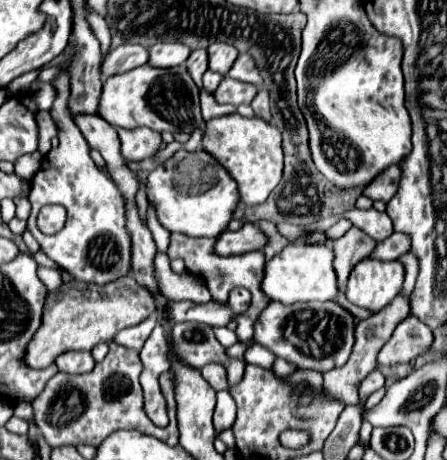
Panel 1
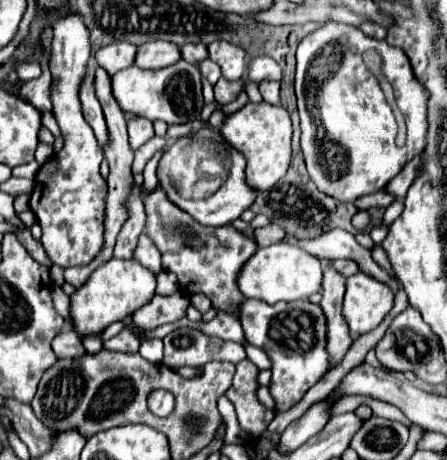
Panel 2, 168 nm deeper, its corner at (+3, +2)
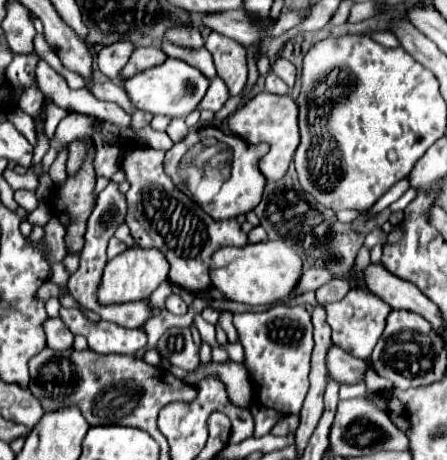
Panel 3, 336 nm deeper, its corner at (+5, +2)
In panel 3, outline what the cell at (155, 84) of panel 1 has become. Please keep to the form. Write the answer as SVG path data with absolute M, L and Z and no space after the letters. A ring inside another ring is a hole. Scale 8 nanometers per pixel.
M168 59L164 65L156 65L130 79L124 79L124 89L126 89L128 97L132 99L134 107L138 107L138 109L150 111L154 115L186 117L202 101L202 97L208 89L208 83L210 81L202 73L198 73L198 69L194 69L192 65L186 65L186 61Z

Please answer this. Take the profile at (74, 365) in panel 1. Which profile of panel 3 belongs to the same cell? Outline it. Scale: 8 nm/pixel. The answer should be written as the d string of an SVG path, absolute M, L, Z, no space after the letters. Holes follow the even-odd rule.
M48 319L44 323L44 333L46 333L46 343L50 349L70 349L74 335L70 333L70 329L66 329L66 325L62 325L60 319Z

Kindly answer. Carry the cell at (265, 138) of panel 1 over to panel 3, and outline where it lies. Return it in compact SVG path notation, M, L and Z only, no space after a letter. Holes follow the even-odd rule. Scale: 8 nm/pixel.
M258 93L252 97L244 107L240 107L236 113L228 117L228 127L234 135L242 137L248 143L270 143L270 153L266 153L260 161L260 171L268 181L280 181L288 165L294 157L294 151L300 141L298 133L298 105L290 95L272 95L272 93Z

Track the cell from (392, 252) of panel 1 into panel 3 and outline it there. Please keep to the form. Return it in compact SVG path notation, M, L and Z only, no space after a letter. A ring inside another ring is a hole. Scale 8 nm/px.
M306 269L302 273L302 281L298 281L298 295L304 295L306 291L316 291L320 285L328 283L332 279L328 269Z

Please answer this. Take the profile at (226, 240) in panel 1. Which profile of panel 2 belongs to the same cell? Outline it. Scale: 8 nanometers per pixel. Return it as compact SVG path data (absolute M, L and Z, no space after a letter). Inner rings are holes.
M330 229L320 233L320 237L298 241L298 237L284 237L286 243L300 245L304 251L316 255L318 259L354 259L360 265L360 271L370 273L372 277L388 283L394 291L398 289L398 281L392 281L388 273L384 273L370 257L370 249L364 249L356 243L354 235L344 229Z

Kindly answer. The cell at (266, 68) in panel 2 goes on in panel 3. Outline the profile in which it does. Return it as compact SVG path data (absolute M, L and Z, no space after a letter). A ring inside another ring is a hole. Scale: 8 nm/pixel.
M280 57L280 59L276 59L276 63L272 65L272 71L286 83L286 85L294 85L294 81L296 81L296 67L288 61L288 59L284 59L284 57Z

